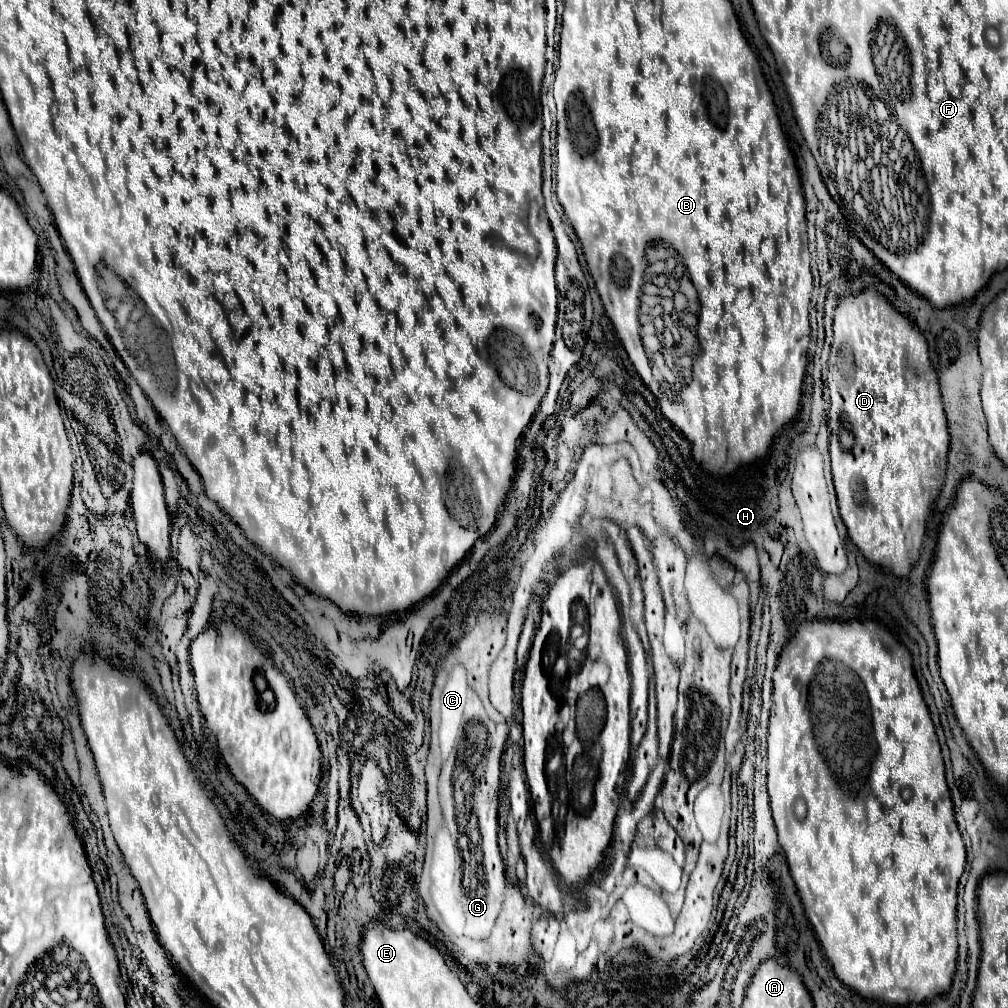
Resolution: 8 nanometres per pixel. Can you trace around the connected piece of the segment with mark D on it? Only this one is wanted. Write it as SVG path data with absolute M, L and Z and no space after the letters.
M858 291L858 293L848 293L848 295L840 295L838 303L836 303L836 313L834 313L834 343L832 343L832 351L830 351L830 359L828 359L828 395L830 395L830 411L832 411L832 431L838 437L838 427L846 427L852 435L854 435L854 445L850 449L842 449L840 437L838 439L830 439L830 457L832 457L832 475L834 475L834 487L836 487L836 495L838 495L838 507L840 507L840 515L842 521L848 527L848 535L854 541L854 545L860 549L860 553L880 565L886 571L896 573L898 577L906 577L912 563L918 559L920 553L920 543L926 531L926 519L928 519L928 511L932 507L932 501L936 499L936 495L940 493L942 481L944 481L944 471L946 471L946 457L948 457L948 447L950 447L950 435L948 435L948 425L946 425L946 413L944 413L944 403L942 403L942 395L940 395L940 385L938 385L938 375L932 369L932 363L928 359L928 343L926 337L922 335L922 331L912 325L912 321L908 317L904 317L902 313L898 313L888 299L880 293L880 291Z

